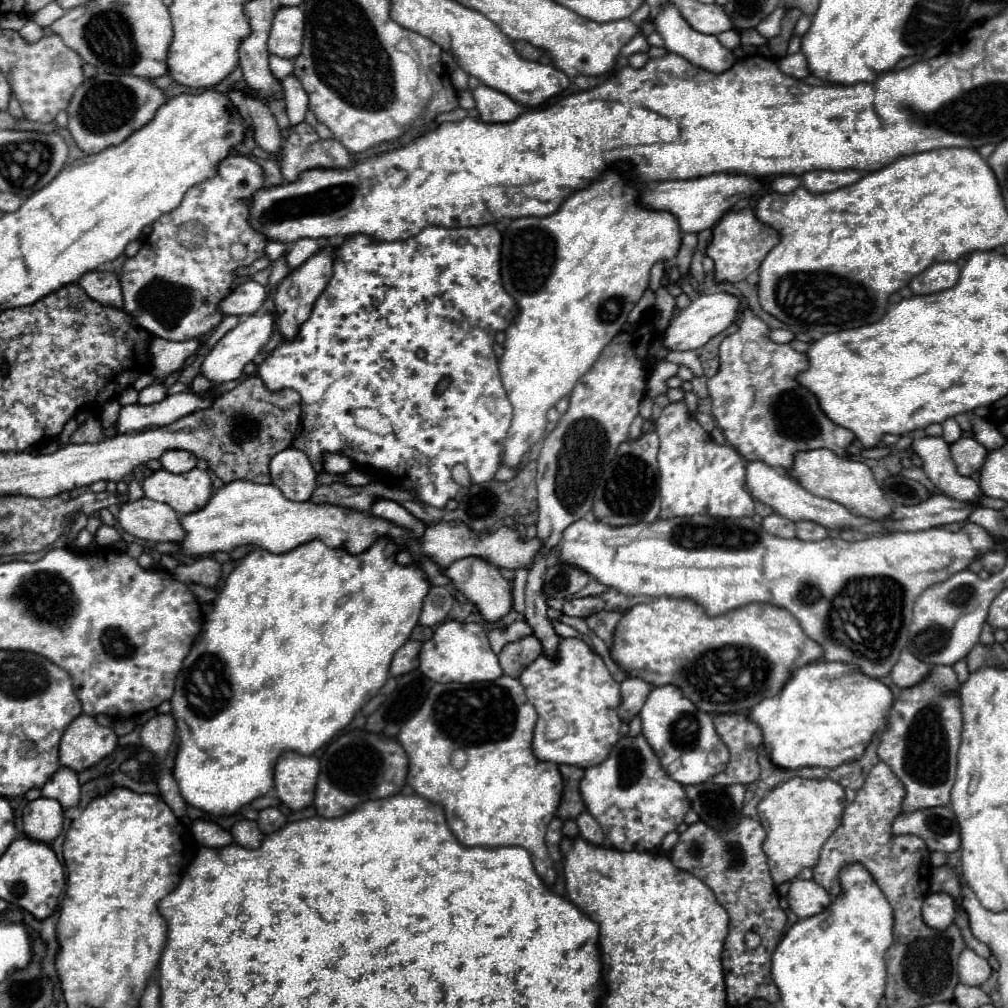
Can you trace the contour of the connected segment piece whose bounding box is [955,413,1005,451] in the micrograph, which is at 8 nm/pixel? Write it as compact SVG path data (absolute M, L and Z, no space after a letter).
M961 413L955 417L959 427L965 431L965 433L971 433L973 439L977 443L981 443L987 451L993 451L997 447L1003 445L1003 435L997 431L997 427L993 423L989 423L987 419L983 417L977 417L975 413Z

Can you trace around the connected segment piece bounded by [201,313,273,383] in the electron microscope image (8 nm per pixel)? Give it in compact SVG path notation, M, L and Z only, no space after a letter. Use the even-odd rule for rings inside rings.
M263 313L263 315L251 315L245 321L241 321L237 327L233 327L203 359L201 363L201 375L207 377L211 383L227 383L235 381L243 375L243 367L251 363L261 347L269 341L273 333L273 315Z

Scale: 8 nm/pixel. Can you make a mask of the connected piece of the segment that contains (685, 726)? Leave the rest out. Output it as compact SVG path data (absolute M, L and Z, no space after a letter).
M677 685L653 687L639 717L643 723L643 735L645 739L649 739L653 751L659 755L661 765L681 785L703 783L717 771L721 771L721 767L725 767L729 753L715 733L713 717L699 711Z

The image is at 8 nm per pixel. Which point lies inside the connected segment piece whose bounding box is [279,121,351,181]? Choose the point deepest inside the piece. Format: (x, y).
(302, 149)

